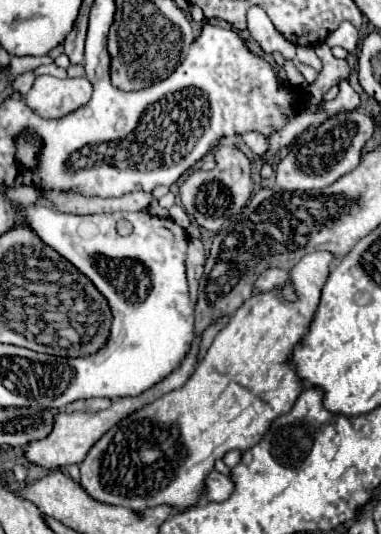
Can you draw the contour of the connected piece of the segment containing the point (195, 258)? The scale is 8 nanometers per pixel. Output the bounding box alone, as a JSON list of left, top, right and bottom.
[185,239,205,303]

